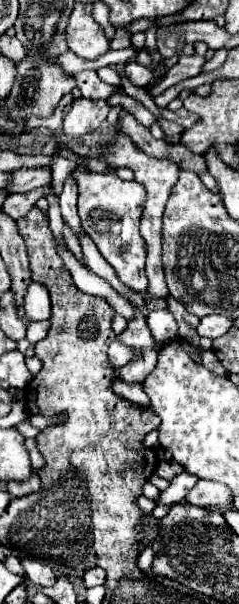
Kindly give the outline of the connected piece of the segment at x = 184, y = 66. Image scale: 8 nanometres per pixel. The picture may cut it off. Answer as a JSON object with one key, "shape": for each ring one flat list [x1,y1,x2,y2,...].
{"shape":[[195,53,195,55,181,55,181,57,179,57,179,63,173,65,173,67,167,71,167,75,163,77,163,81,157,83,157,85,149,91,151,97,163,93,167,87,173,87,173,85,177,85,177,83,183,81,183,79,189,79,189,77,199,75,199,73,203,71,205,61,207,61,207,59,201,57,201,55,197,55,197,53]]}

